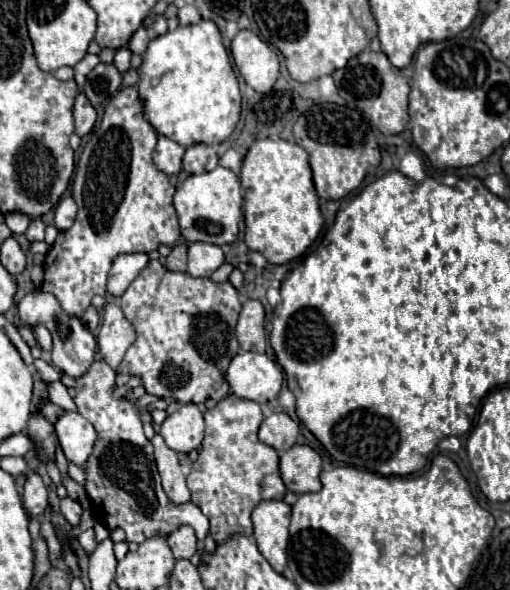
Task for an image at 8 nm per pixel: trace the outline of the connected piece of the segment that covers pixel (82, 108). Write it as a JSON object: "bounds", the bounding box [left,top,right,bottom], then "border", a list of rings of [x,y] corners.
{"bounds":[73,93,98,137],"border":[[[85,93],[77,95],[73,115],[75,115],[75,133],[79,137],[85,137],[94,128],[98,117],[96,110],[93,109],[93,105],[85,97]]]}

